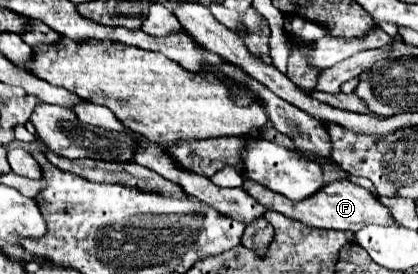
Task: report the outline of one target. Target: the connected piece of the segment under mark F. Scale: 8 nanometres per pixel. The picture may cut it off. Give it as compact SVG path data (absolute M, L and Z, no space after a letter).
M336 180L328 186L324 186L322 194L316 194L314 198L306 198L302 202L292 202L282 194L276 194L260 184L254 182L244 182L244 190L256 198L258 202L266 202L266 206L270 206L270 210L276 210L288 218L300 220L306 226L312 228L328 228L328 230L346 230L346 232L356 232L368 224L378 224L378 226L398 226L398 222L392 218L390 210L386 206L382 206L378 202L378 198L372 196L370 190L352 184L348 180Z

